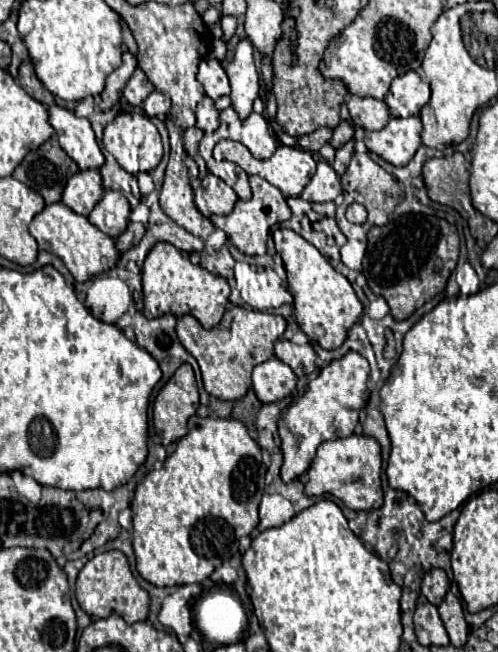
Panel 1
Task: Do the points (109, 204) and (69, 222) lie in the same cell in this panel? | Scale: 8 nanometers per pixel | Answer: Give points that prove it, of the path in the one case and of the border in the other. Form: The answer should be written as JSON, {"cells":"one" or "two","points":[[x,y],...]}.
{"cells":"two","points":[[87,216],[92,225],[95,225],[98,229],[100,229],[100,231],[102,231],[102,233],[106,233],[106,235],[109,235],[114,239]]}

